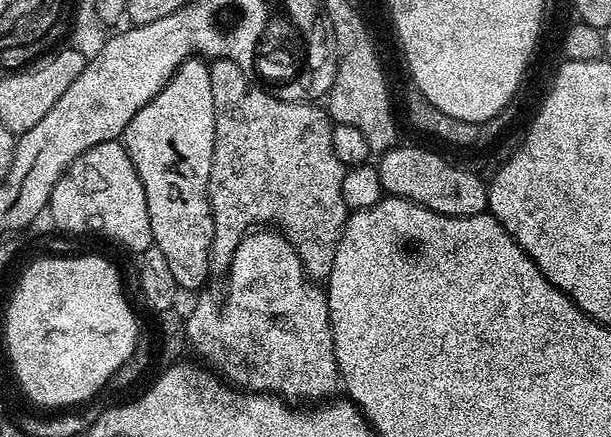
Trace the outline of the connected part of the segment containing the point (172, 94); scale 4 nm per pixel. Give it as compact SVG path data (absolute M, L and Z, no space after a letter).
M194 55L184 61L173 72L163 91L152 97L147 107L131 119L123 134L123 144L143 183L153 245L167 258L178 290L200 290L200 285L211 277L209 260L213 242L213 212L209 206L209 176L215 151L215 99L211 99L209 66L200 56Z

